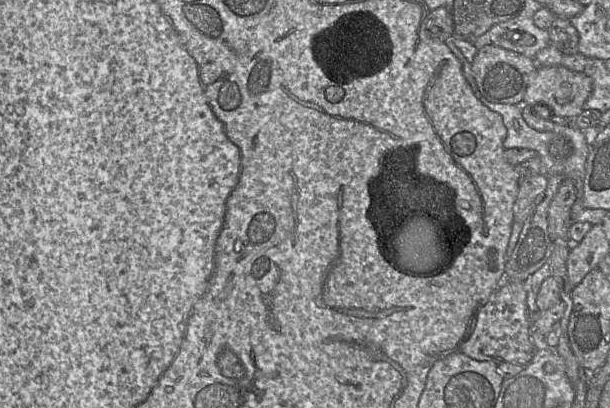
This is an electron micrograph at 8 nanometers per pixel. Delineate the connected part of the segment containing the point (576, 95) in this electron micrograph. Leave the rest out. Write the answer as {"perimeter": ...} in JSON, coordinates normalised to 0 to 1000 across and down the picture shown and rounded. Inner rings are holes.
{"perimeter":[[[923,162],[882,164],[866,201],[857,250],[879,257],[877,272],[903,270],[911,287],[943,292],[957,272],[957,252],[970,223],[970,194],[957,179]]]}

